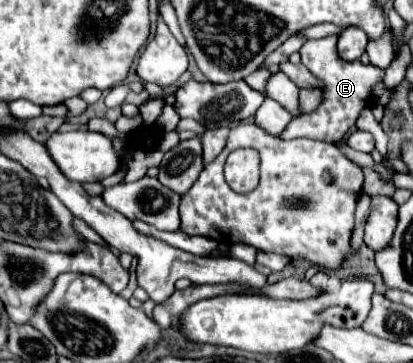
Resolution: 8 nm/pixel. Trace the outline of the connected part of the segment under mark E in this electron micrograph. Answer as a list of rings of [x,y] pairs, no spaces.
[[[328,35],[324,39],[314,39],[306,41],[300,49],[302,55],[302,65],[324,83],[322,87],[322,103],[318,105],[316,111],[302,115],[294,119],[282,133],[284,139],[296,139],[296,137],[310,137],[310,139],[326,142],[337,142],[356,125],[356,119],[360,117],[362,109],[370,105],[372,99],[372,89],[376,83],[384,79],[384,69],[368,63],[364,65],[362,61],[344,61],[338,55],[337,49],[338,35]]]

